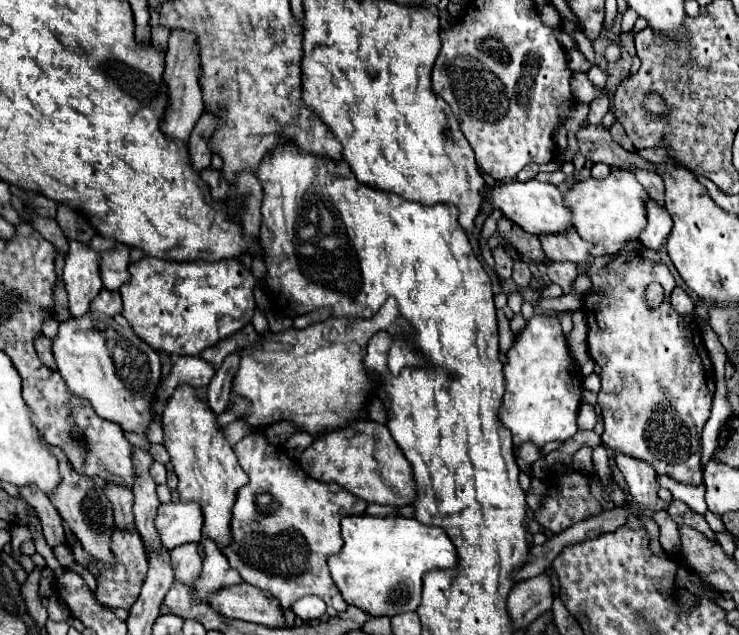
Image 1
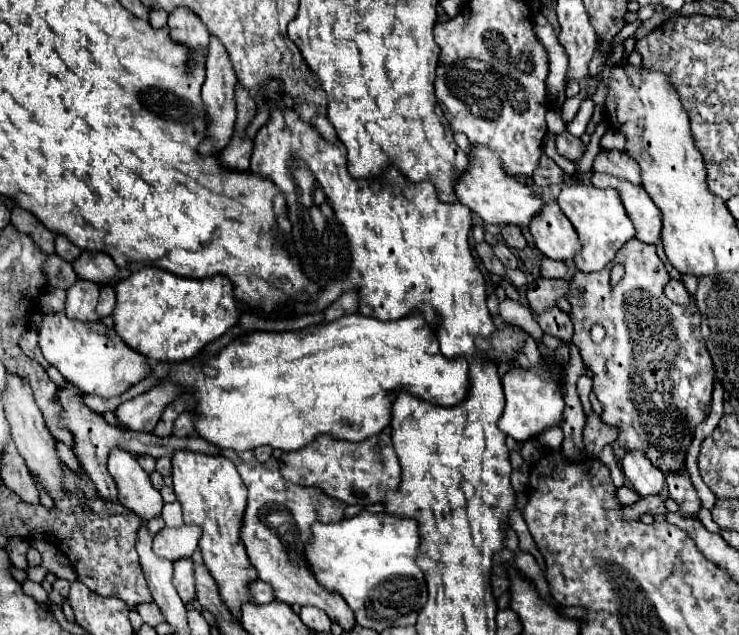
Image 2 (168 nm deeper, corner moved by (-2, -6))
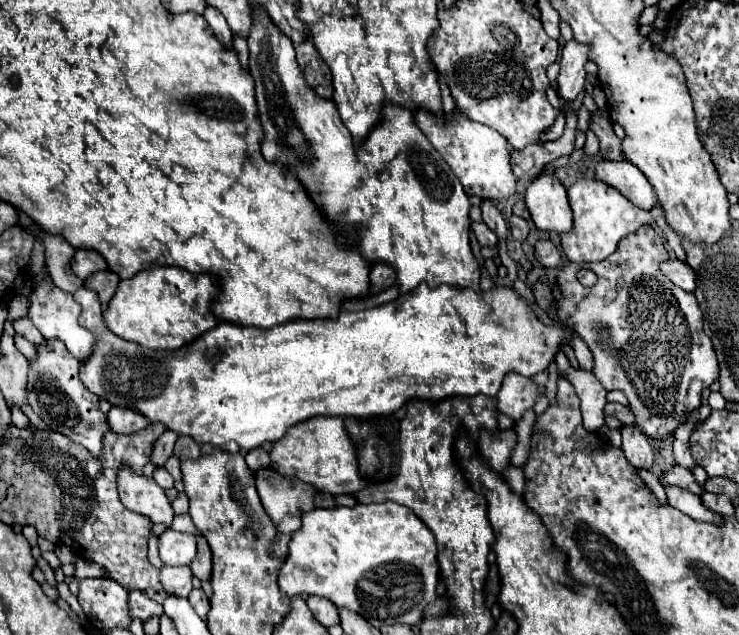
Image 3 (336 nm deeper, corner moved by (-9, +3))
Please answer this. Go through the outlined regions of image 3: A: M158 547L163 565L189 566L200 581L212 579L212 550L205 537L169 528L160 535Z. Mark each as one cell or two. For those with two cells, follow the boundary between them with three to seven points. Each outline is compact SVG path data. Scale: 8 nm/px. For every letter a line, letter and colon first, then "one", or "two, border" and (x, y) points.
A: two, border (197, 537), (196, 554), (189, 562), (189, 566)

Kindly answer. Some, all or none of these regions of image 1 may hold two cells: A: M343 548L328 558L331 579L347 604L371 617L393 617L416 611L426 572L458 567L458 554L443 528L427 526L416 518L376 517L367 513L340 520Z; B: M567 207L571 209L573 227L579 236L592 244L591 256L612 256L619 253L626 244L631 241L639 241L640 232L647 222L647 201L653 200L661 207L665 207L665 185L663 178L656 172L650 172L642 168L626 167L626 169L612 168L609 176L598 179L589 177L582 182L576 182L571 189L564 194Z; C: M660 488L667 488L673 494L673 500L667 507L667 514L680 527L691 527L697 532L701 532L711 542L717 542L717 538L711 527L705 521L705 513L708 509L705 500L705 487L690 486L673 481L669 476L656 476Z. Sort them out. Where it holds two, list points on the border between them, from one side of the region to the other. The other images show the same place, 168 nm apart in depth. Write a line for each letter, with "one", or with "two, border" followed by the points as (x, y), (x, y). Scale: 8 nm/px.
A: one
B: two, border (625, 169), (628, 169), (634, 175), (648, 192), (650, 199)
C: two, border (673, 499), (683, 501), (691, 509), (703, 515)

